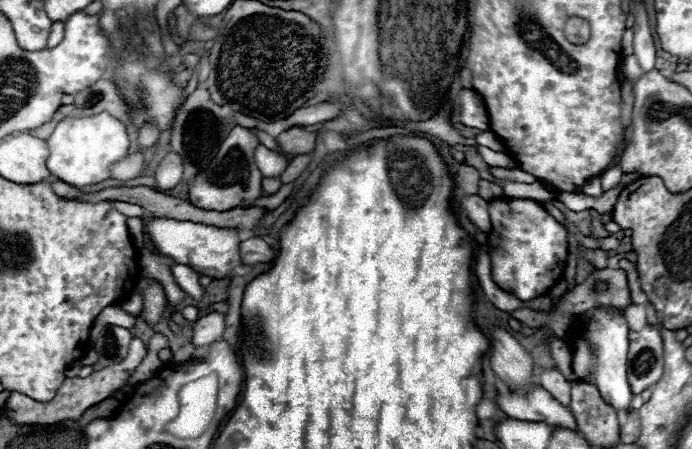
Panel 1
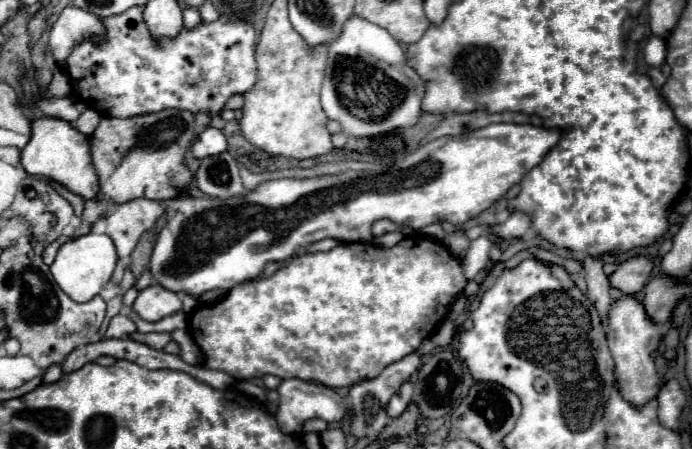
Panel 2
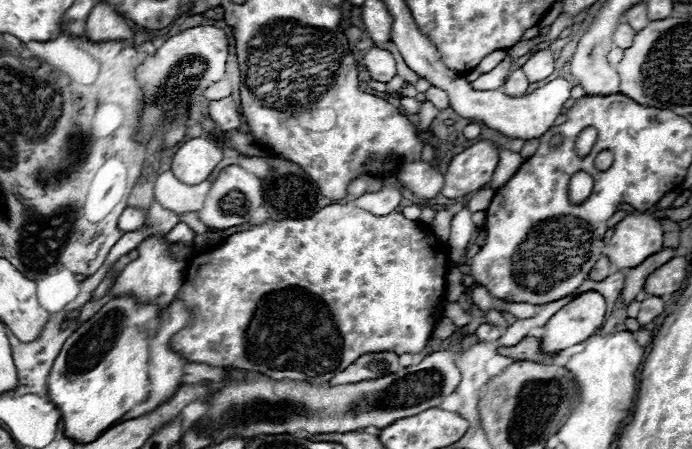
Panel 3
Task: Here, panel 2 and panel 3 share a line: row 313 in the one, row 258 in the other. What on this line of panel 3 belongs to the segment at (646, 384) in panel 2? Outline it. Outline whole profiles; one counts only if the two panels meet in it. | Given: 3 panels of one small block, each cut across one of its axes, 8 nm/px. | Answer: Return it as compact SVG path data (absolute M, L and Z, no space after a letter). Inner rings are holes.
M630 212L614 228L604 254L616 268L634 268L644 258L660 252L662 246L662 222L650 212Z

